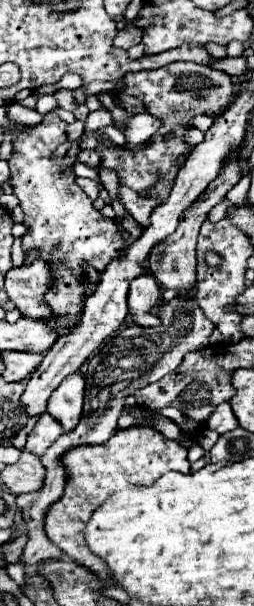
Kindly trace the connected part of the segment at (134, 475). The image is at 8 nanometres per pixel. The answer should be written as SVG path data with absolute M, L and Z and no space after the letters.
M144 425L118 429L102 445L78 445L68 449L60 457L60 463L66 471L64 493L56 503L48 507L44 519L48 539L54 545L58 545L72 561L80 561L80 565L88 567L102 581L108 581L108 569L104 569L104 563L98 561L98 557L88 549L88 545L84 545L82 531L88 517L92 515L92 509L102 505L112 493L120 491L126 485L152 485L166 471L191 473L187 454L187 449L184 449L178 441L170 441L168 447L168 441L160 431Z

